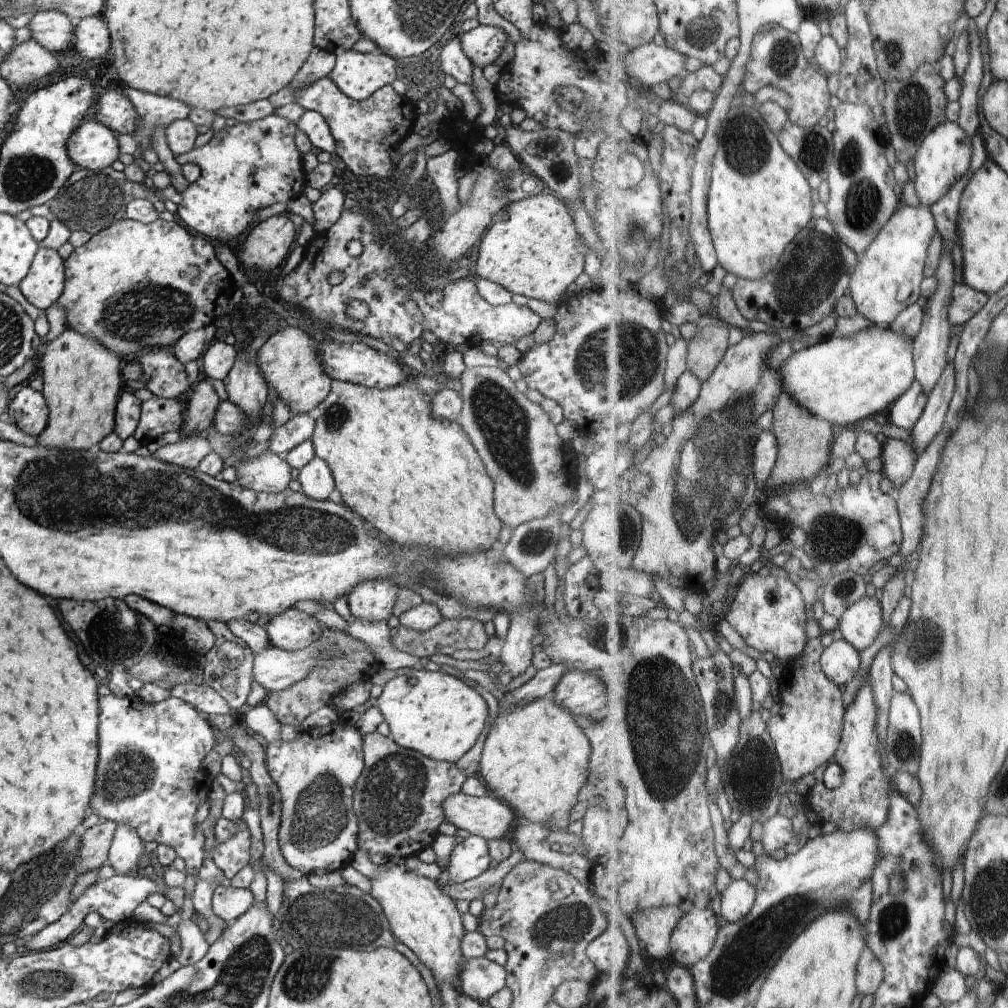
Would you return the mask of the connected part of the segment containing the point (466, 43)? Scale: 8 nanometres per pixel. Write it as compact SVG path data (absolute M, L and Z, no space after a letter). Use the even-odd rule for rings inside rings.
M479 25L462 34L461 45L473 66L492 64L505 48L508 34L502 27Z

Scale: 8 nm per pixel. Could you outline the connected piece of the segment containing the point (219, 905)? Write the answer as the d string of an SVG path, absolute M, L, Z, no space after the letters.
M218 885L212 897L212 910L224 922L234 922L254 905L253 891Z

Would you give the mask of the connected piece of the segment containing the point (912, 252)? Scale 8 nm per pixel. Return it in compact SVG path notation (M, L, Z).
M905 205L894 215L865 252L853 276L850 294L864 316L876 325L890 327L913 304L923 303L923 284L928 277L926 267L937 234L938 222L928 205Z

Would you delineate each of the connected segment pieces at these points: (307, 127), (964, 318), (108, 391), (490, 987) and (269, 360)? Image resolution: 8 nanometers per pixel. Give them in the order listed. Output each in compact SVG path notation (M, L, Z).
M305 110L298 119L297 130L304 132L312 142L315 151L326 150L330 154L336 150L336 144L330 128L322 115L316 111Z
M959 281L953 295L954 298L950 304L950 320L952 324L966 326L986 308L992 294L978 290L968 282Z
M70 328L47 345L39 374L43 377L49 420L36 437L37 444L66 451L90 450L92 446L99 446L115 427L118 398L125 388L121 368L126 360L98 340L82 336Z
M485 956L465 959L460 974L458 988L464 995L485 1004L492 994L506 985L506 969Z
M288 326L270 336L257 352L256 364L268 388L275 389L294 413L314 414L318 404L330 394L333 379L322 368L316 344L300 327Z

